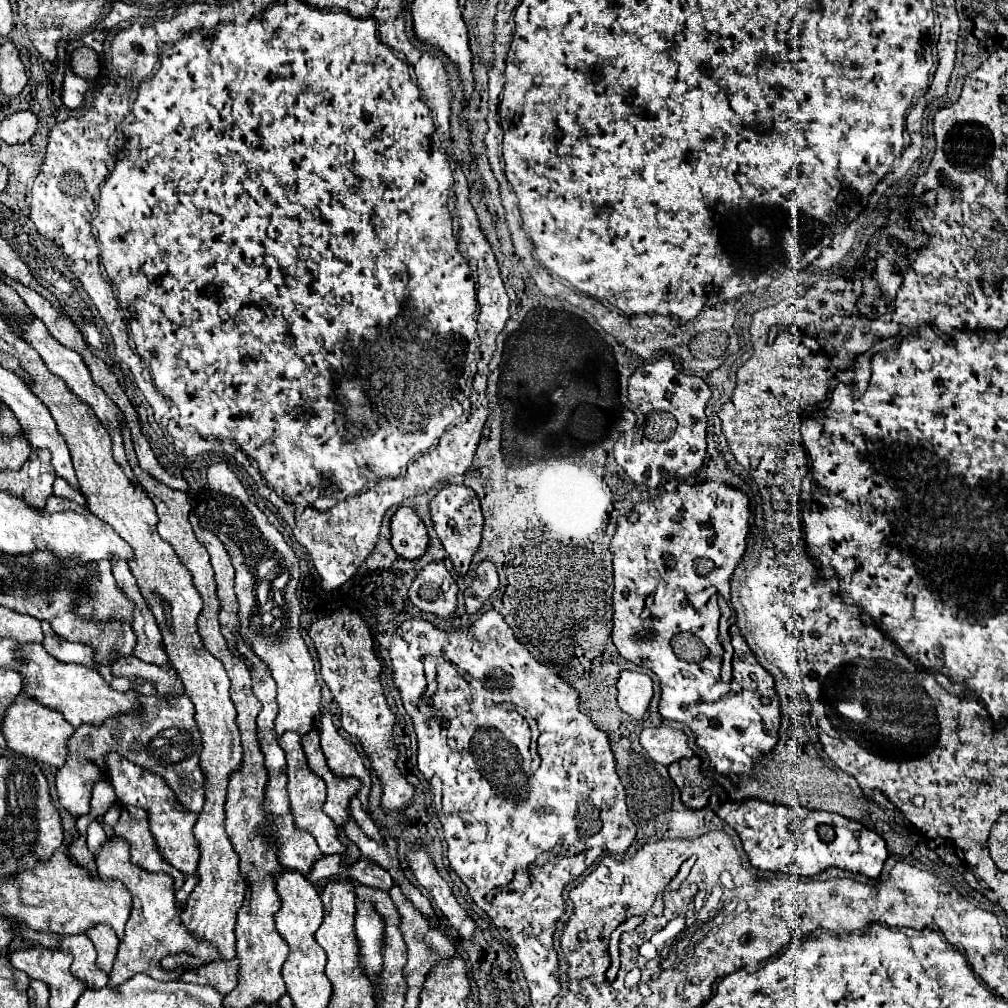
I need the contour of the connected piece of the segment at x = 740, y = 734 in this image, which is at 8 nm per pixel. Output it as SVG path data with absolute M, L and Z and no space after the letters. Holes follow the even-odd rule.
M669 480L657 498L639 502L635 506L635 514L637 514L635 522L629 522L629 520L617 522L617 530L611 544L613 576L615 576L613 642L621 656L625 656L637 666L653 670L659 676L661 716L667 720L685 722L695 732L697 744L707 752L709 760L715 762L717 772L747 774L747 770L755 766L755 760L749 752L757 750L761 754L769 754L769 750L777 742L777 730L779 730L779 720L781 720L773 678L757 662L755 654L749 650L747 642L735 630L735 626L729 628L731 644L735 650L733 678L731 682L721 680L721 642L719 642L721 612L717 604L717 594L729 592L729 578L745 552L745 538L749 532L749 500L741 490L725 482L687 484L681 480ZM709 586L715 586L717 592L701 608L695 608L691 602L691 596ZM647 596L653 596L653 604L651 604L651 616L643 620L641 612L645 608ZM685 630L699 636L703 644L709 648L709 656L699 664L683 664L671 650L671 644L669 644L671 636Z

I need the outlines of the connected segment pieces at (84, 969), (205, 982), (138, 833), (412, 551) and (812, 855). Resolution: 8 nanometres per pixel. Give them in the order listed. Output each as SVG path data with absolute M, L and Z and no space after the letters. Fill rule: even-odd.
M87 934L63 936L61 952L73 956L71 972L83 982L87 982L91 988L103 988L107 984L107 976L95 966L95 948Z
M239 960L231 962L213 962L199 970L189 970L181 976L183 982L193 982L201 986L213 986L219 994L229 994L237 986L237 974L239 974Z
M121 806L119 822L113 826L115 834L123 836L131 844L131 862L149 872L167 872L173 876L175 884L181 888L185 876L175 870L165 858L159 854L155 838L149 830L149 814L143 808L135 806Z
M399 508L391 518L391 546L407 560L415 560L425 554L429 544L427 528L411 508Z
M743 800L739 802L739 830L735 830L743 842L743 850L749 856L749 862L761 870L781 870L799 876L813 876L831 866L863 874L867 878L879 878L881 868L887 858L887 846L883 838L855 820L847 820L833 812L815 812L805 808L787 808L777 804L767 804L763 800ZM797 822L799 832L791 834L787 824ZM827 824L835 830L835 838L831 842L823 842L819 838L817 828Z

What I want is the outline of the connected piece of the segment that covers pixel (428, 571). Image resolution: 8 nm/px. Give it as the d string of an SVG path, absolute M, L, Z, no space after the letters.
M431 562L417 572L409 600L423 612L433 612L439 618L451 618L457 606L457 582L447 572L443 562Z

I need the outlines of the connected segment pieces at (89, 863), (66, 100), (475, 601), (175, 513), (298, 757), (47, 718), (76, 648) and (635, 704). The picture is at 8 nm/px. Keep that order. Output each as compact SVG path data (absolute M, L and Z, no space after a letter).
M79 836L71 846L69 846L69 856L73 858L75 864L79 866L85 866L89 872L97 872L97 866L93 862L93 854L87 850L87 844L85 844L85 836Z
M71 68L65 70L63 86L61 86L61 100L67 108L79 108L83 104L85 92L89 90L89 82L79 78Z
M483 560L475 570L475 578L473 578L471 586L463 592L469 616L475 614L477 610L481 610L485 600L495 592L497 584L499 584L499 576L497 576L495 564L491 560Z
M123 426L123 442L125 442L127 458L129 458L129 464L131 464L133 472L135 472L135 476L139 478L141 486L145 488L145 492L149 494L149 498L153 500L153 504L155 504L155 508L157 508L157 516L159 516L157 532L159 532L159 536L161 536L163 540L167 540L167 542L173 546L173 550L175 550L179 562L191 572L191 576L193 576L193 584L195 584L199 596L203 598L203 610L219 610L219 600L215 598L215 578L213 578L213 568L211 568L211 564L209 564L209 554L207 554L205 546L201 546L201 544L197 542L197 538L195 538L195 534L193 534L193 528L191 528L191 524L189 524L191 504L189 504L187 494L163 486L161 482L153 480L147 472L143 472L143 470L139 468L137 456L135 456L135 452L133 452L131 434L129 434L129 428L125 428L125 426Z
M287 732L279 738L279 744L287 756L287 776L289 776L287 790L289 790L289 798L291 798L291 810L295 814L295 824L315 836L315 840L317 840L317 844L325 856L327 854L343 854L345 844L339 840L339 828L323 812L323 804L325 804L325 796L327 796L325 782L307 766L307 758L305 758L305 752L301 746L301 736L295 732Z
M23 692L15 698L3 716L3 736L7 740L7 748L49 766L63 766L67 758L67 738L71 734L73 726L57 710L47 710L45 706L39 706L39 702L23 698Z
M43 622L43 648L57 660L61 662L75 662L75 664L83 664L87 668L95 668L99 670L99 674L110 683L114 676L111 672L111 664L109 662L99 662L91 650L91 646L87 644L75 644L75 642L65 642L59 636L53 634L53 630L47 626L47 622Z
M623 672L617 682L619 708L635 720L647 718L647 708L653 698L653 682L641 672Z

